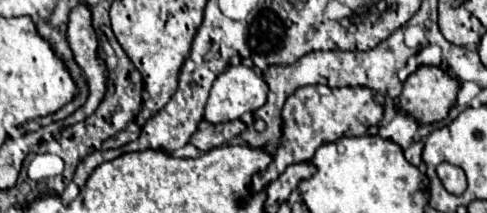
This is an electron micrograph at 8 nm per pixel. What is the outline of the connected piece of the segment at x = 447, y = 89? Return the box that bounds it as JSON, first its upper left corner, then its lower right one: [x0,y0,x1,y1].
[398,66,458,124]

